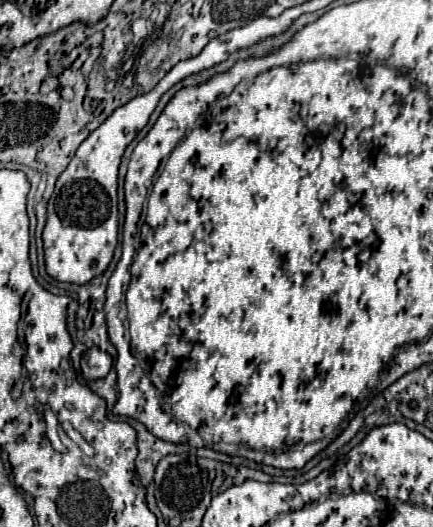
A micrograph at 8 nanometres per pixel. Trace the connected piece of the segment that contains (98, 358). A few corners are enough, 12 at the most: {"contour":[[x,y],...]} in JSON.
{"contour":[[99,347],[85,351],[81,369],[85,379],[109,373],[113,357]]}

